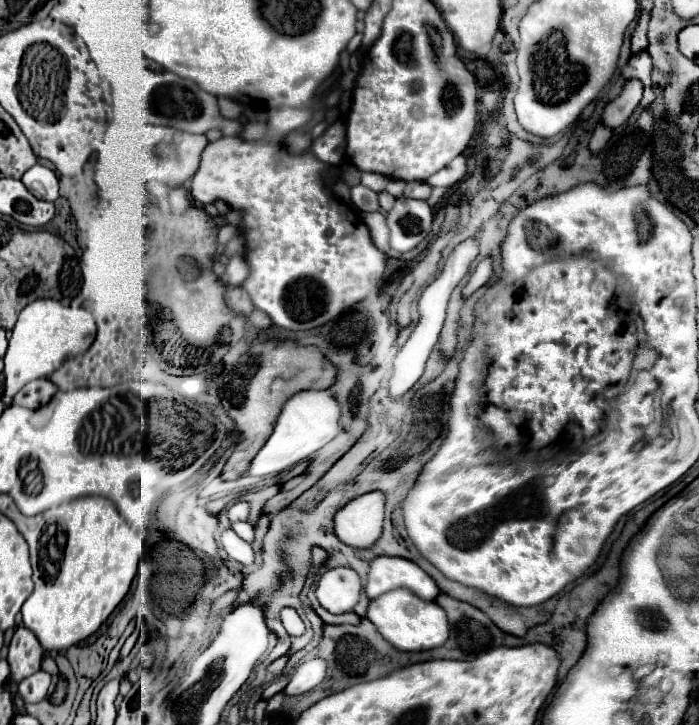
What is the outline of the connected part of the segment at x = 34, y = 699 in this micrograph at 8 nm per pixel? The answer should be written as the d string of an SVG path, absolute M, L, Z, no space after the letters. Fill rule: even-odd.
M38 671L38 673L30 675L30 677L26 677L26 679L18 685L18 693L24 697L26 703L38 703L38 701L46 699L50 683L52 683L50 673Z

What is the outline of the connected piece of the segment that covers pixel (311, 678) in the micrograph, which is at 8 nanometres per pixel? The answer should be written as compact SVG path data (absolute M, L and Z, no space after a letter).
M310 659L304 661L296 667L290 683L286 685L284 693L286 695L302 695L310 689L314 689L318 683L322 683L322 679L326 677L326 663L324 659Z

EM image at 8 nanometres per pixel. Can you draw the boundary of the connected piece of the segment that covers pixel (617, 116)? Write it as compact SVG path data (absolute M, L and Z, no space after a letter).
M626 83L620 97L616 97L612 103L606 105L602 115L602 125L612 131L624 125L632 115L632 111L636 109L636 105L640 103L640 95L642 95L640 83Z

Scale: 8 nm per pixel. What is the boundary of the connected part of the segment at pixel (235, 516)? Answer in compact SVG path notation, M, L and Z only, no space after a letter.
M238 501L236 505L232 505L228 509L228 519L234 523L234 521L248 521L248 515L250 515L250 503L244 503L244 501Z

